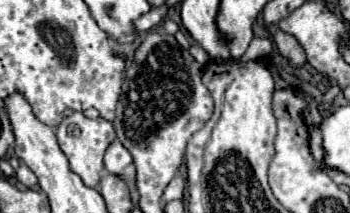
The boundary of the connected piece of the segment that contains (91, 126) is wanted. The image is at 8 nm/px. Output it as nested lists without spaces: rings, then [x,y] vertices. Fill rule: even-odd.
[[[73,113],[73,115],[65,117],[61,121],[61,125],[57,127],[57,141],[59,141],[61,151],[69,159],[71,171],[77,173],[87,187],[97,187],[99,179],[101,179],[101,171],[103,171],[103,155],[105,155],[107,147],[115,141],[113,125],[101,117],[99,119],[87,119],[83,113]],[[67,129],[71,129],[73,135],[69,135]]]

